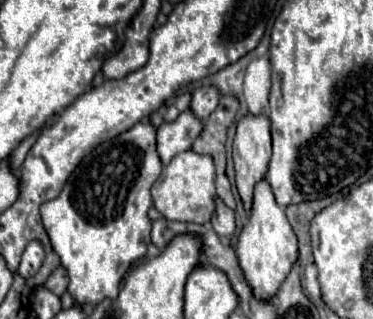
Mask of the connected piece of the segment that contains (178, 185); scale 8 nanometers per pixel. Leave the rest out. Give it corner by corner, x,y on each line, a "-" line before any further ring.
185,150
177,154
169,166
163,168
159,180
151,188
153,206
167,218
177,222
195,222
205,224
213,214
213,198
215,198
215,166
209,156
197,154
193,150

